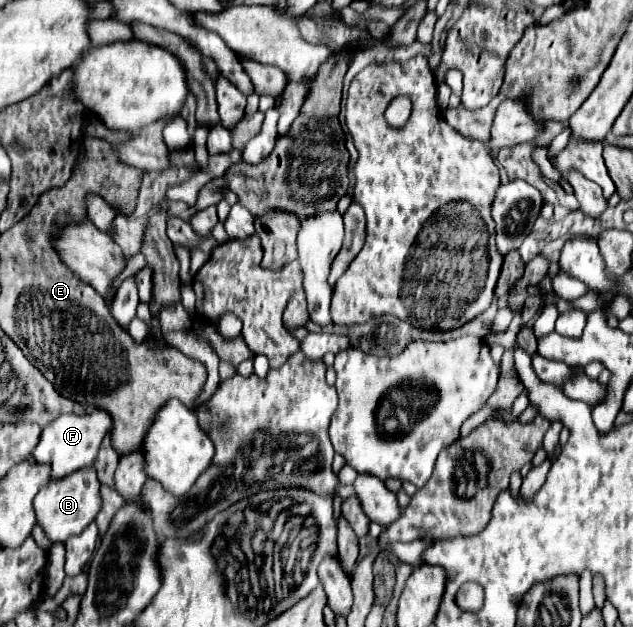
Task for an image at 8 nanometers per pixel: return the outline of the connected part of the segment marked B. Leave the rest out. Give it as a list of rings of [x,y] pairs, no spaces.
[[[85,467],[83,471],[75,471],[63,479],[49,481],[35,497],[33,509],[37,517],[37,525],[41,525],[43,533],[51,543],[65,543],[69,537],[79,535],[83,527],[87,527],[101,509],[99,481],[93,467]]]

